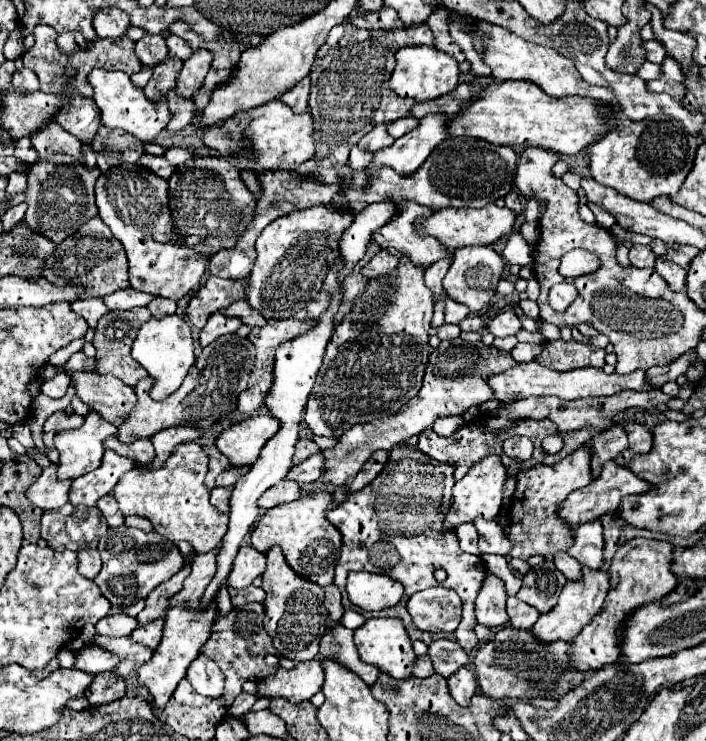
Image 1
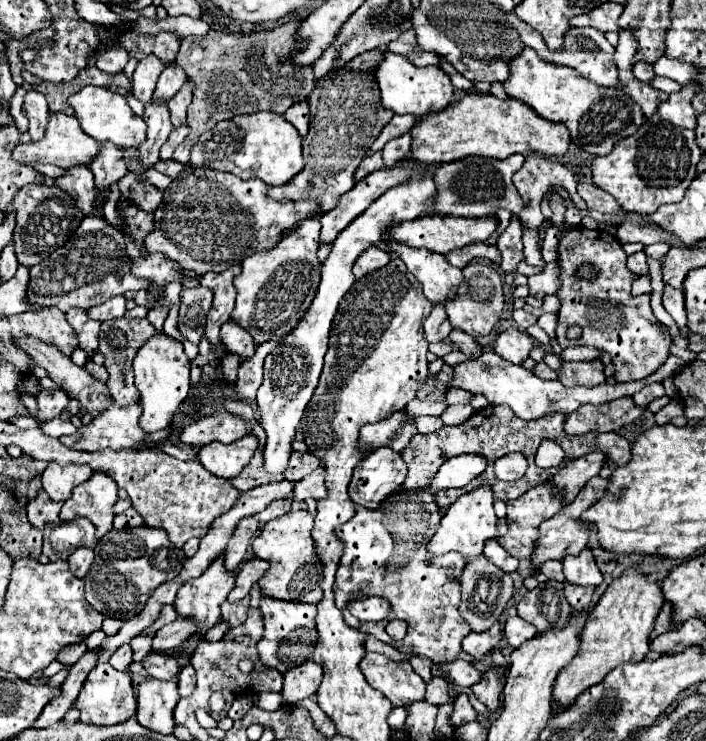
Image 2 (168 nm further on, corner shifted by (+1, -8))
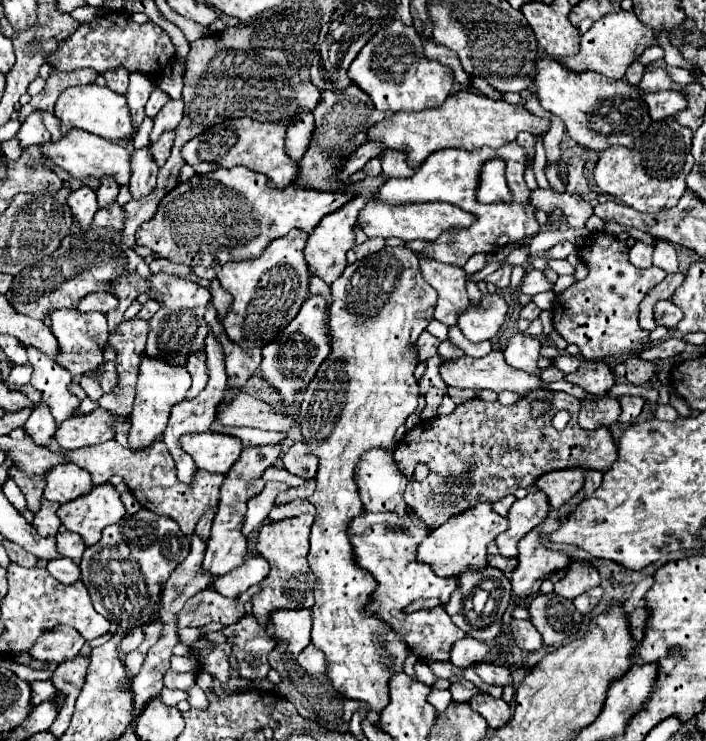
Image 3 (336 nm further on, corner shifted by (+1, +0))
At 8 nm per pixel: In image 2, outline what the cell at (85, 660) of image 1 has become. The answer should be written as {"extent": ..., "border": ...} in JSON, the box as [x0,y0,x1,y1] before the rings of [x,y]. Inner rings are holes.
{"extent":[110,644,133,670],"border":[[[124,644],[110,656],[110,664],[116,670],[128,670],[128,666],[132,664],[133,651],[130,644]]]}

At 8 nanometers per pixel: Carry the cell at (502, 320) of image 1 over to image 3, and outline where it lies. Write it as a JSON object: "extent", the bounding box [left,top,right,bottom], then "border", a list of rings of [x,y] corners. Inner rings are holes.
{"extent":[504,334,540,376],"border":[[[516,334],[508,340],[506,350],[504,350],[504,360],[506,364],[510,364],[512,368],[524,370],[528,374],[536,374],[540,376],[540,366],[538,366],[538,358],[540,358],[540,340],[532,338],[532,336],[524,336],[524,334]]]}

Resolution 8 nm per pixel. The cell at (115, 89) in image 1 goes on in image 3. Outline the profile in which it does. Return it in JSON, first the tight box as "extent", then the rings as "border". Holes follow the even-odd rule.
{"extent":[54,84,134,142],"border":[[[88,84],[88,86],[68,88],[58,98],[58,102],[54,106],[54,116],[60,120],[62,134],[68,134],[72,128],[76,128],[76,130],[84,130],[84,132],[90,132],[94,136],[118,142],[118,140],[122,140],[122,138],[126,138],[126,136],[130,136],[134,132],[132,122],[130,122],[130,112],[128,112],[126,98],[112,92],[106,86]]]}

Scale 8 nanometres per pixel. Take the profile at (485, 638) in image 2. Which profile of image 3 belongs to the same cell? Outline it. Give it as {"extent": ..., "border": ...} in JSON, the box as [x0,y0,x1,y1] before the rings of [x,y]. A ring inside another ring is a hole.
{"extent":[450,636,490,668],"border":[[[466,636],[454,644],[454,648],[450,652],[450,662],[458,668],[468,668],[470,664],[482,662],[482,658],[486,656],[488,650],[490,650],[490,646],[486,642]]]}

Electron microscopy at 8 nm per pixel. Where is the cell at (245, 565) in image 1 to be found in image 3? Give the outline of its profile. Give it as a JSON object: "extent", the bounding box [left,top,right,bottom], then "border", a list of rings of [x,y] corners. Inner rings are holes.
{"extent":[212,556,270,596],"border":[[[250,556],[240,568],[234,568],[232,572],[212,580],[212,588],[222,596],[238,596],[250,586],[260,584],[268,576],[268,572],[270,566],[262,556]]]}

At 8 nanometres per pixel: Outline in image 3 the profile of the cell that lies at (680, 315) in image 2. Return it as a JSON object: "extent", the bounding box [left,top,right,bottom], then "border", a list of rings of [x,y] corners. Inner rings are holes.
{"extent":[654,300,682,330],"border":[[[672,300],[658,302],[656,310],[654,310],[654,320],[656,320],[656,324],[660,324],[664,328],[674,330],[676,324],[682,320],[682,310]]]}

